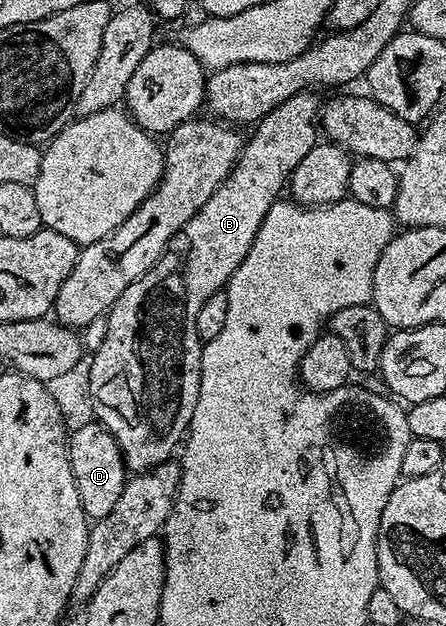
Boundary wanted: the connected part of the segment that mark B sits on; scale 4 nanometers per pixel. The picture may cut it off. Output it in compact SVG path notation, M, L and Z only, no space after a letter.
M314 91L292 95L292 99L284 99L284 103L280 103L267 117L262 118L261 121L253 126L254 134L250 138L248 136L245 138L238 155L238 162L234 164L230 174L220 183L220 187L216 187L216 191L212 191L212 199L208 199L208 203L204 203L204 207L200 207L200 211L196 211L196 215L192 215L192 219L188 219L188 223L184 223L184 227L180 227L178 234L166 246L166 251L162 254L162 258L143 277L136 279L136 283L132 283L124 291L124 295L120 295L120 299L116 299L116 303L111 307L106 317L108 335L104 335L104 343L100 343L100 347L93 350L91 356L94 358L90 361L90 375L88 374L90 395L94 404L94 416L97 424L103 425L114 436L122 452L122 458L127 470L131 474L144 473L147 469L155 469L160 463L171 460L175 456L176 450L183 444L190 427L190 420L196 411L198 396L200 395L202 346L204 343L196 335L196 314L200 311L200 306L208 300L208 295L223 292L226 286L230 284L230 276L236 271L236 267L240 267L244 255L248 255L248 251L256 239L256 231L260 231L260 223L264 223L264 215L268 215L268 211L273 207L275 201L283 196L284 186L289 182L290 174L304 155L308 154L308 151L312 151L314 145L319 140L320 101L318 105L318 95Z

